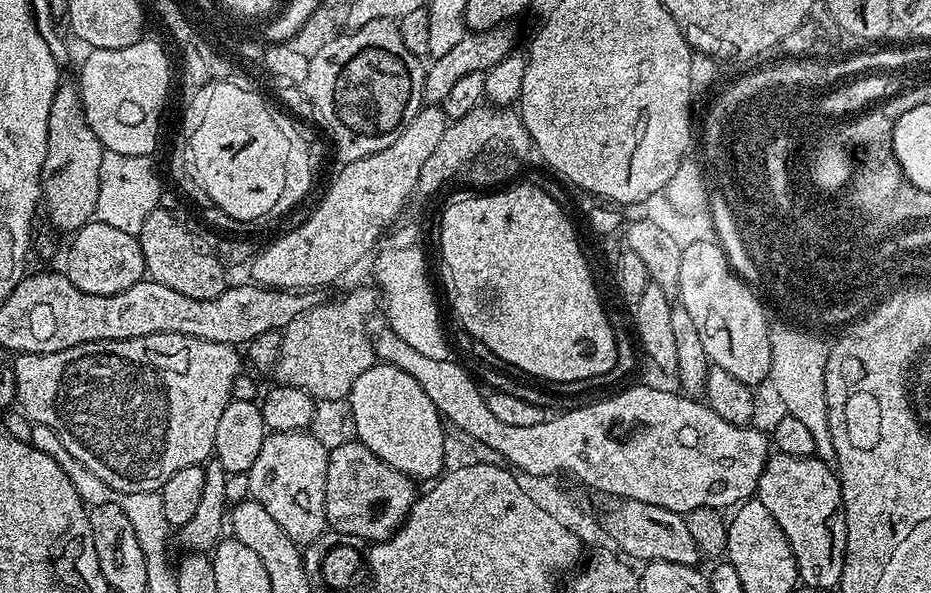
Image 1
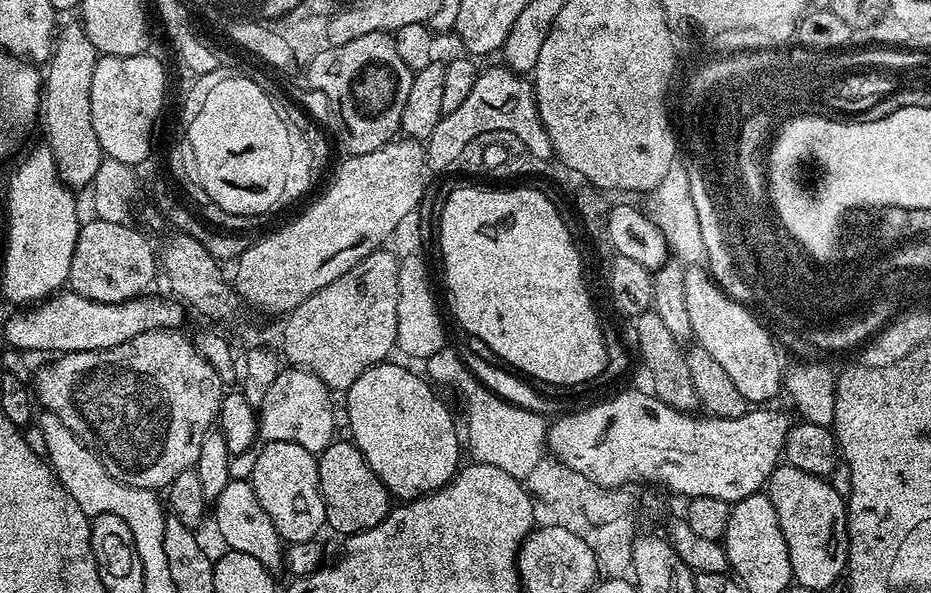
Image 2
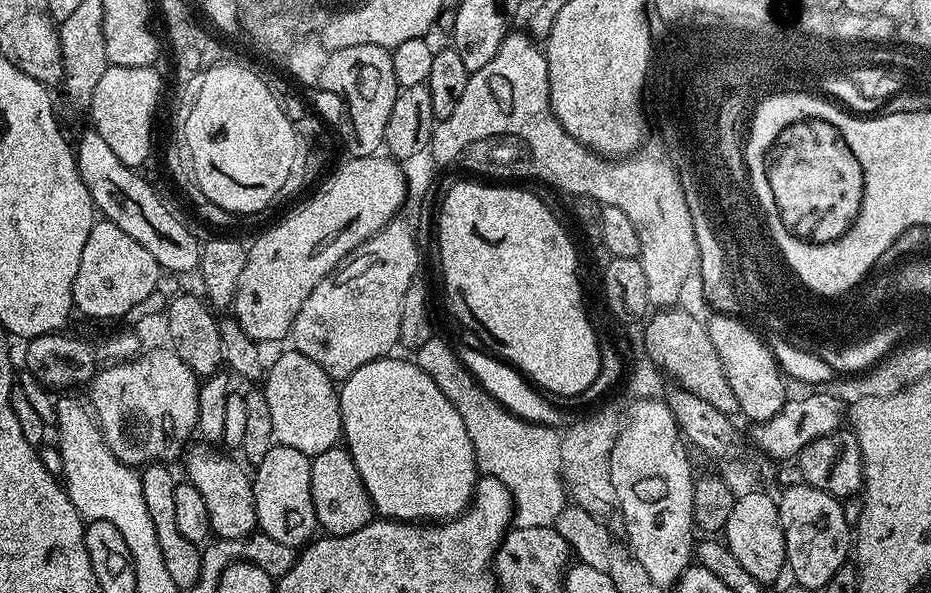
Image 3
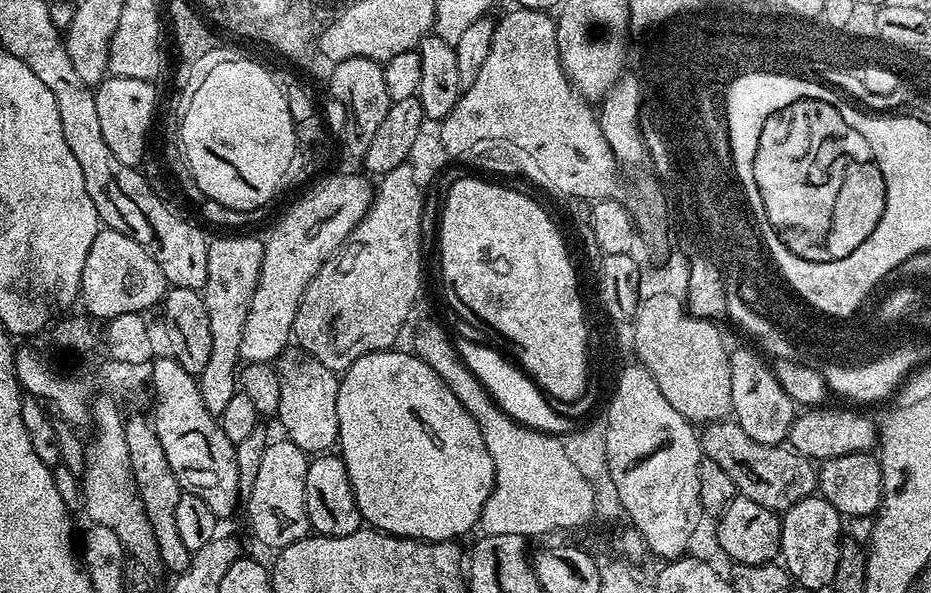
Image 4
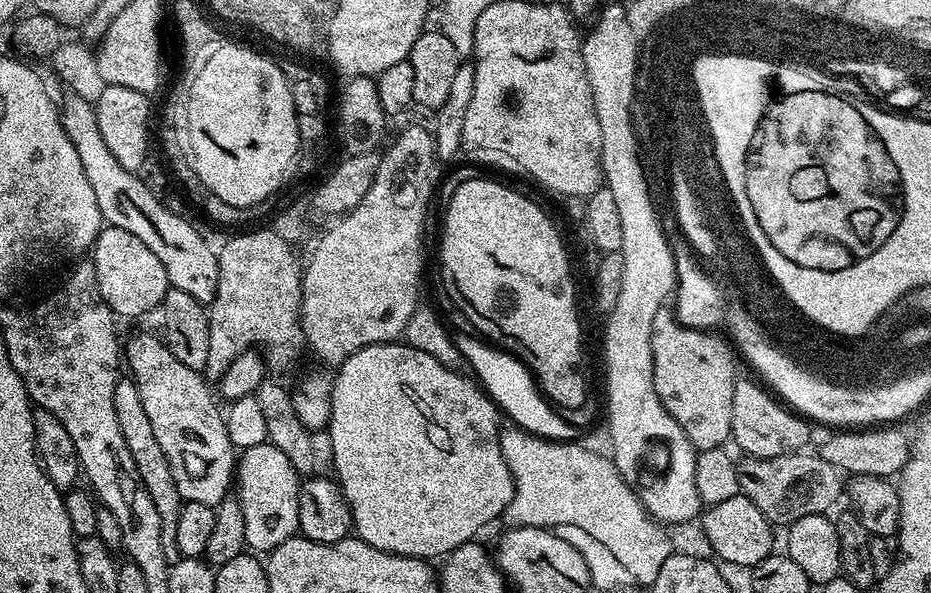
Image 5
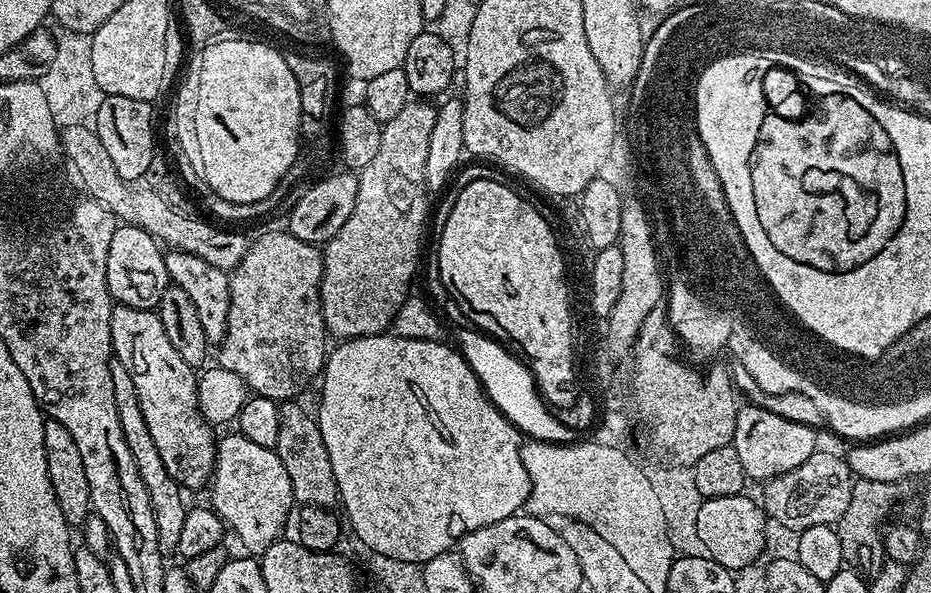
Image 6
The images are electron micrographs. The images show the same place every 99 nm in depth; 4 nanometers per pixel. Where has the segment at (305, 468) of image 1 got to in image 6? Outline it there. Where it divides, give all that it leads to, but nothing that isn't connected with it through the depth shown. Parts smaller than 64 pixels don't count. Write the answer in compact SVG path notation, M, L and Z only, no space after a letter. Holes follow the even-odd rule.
M239 434L221 439L216 446L216 469L212 471L210 489L212 500L210 506L224 520L225 525L244 543L243 551L248 554L259 554L269 548L274 541L281 539L284 523L288 520L288 511L294 508L290 478L286 474L286 466L278 458L278 454L266 446L258 446L258 442L250 442L250 438Z

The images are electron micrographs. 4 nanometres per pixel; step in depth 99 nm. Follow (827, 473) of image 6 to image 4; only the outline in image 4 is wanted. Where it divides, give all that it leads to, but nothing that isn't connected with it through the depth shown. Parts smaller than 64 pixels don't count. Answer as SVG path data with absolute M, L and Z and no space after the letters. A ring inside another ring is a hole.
M729 418L705 425L699 437L703 457L718 463L730 475L739 495L750 498L760 506L766 506L775 512L785 512L802 498L817 491L818 470L813 461L798 454L791 447L755 441L746 430L738 426L735 419Z

